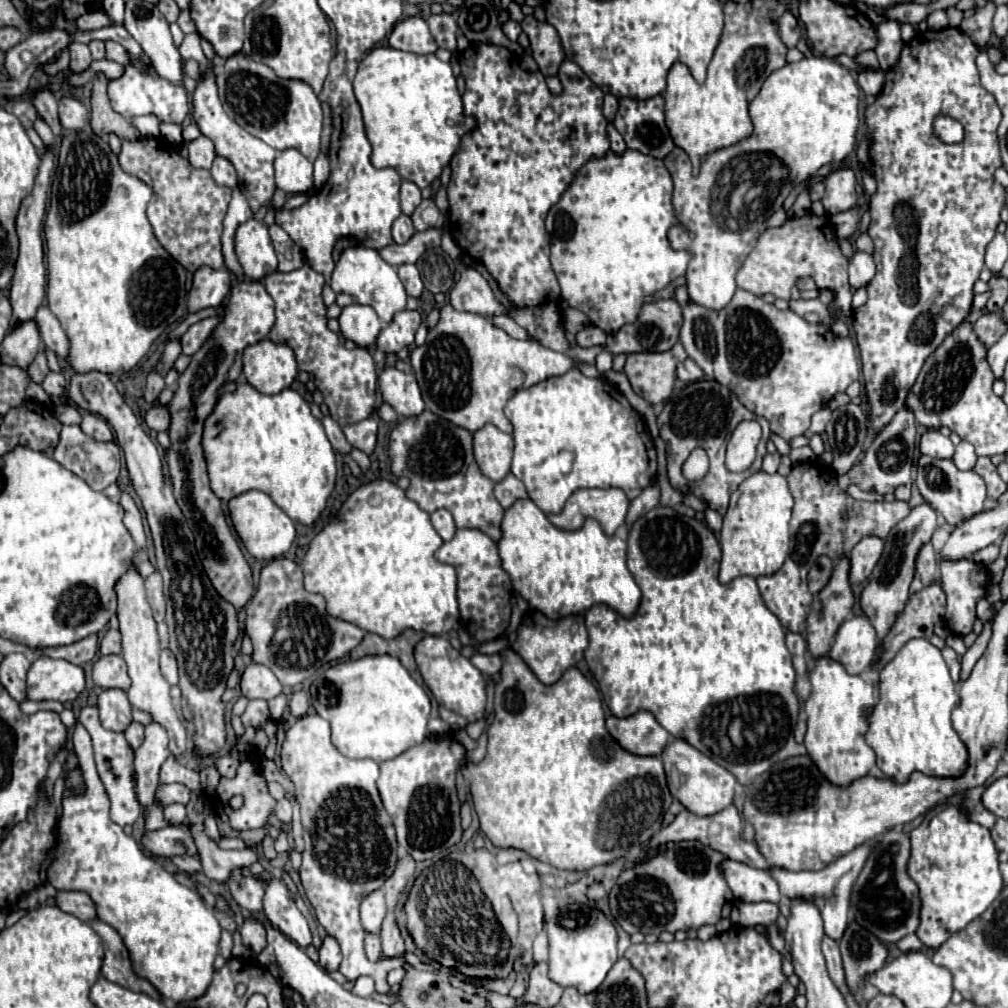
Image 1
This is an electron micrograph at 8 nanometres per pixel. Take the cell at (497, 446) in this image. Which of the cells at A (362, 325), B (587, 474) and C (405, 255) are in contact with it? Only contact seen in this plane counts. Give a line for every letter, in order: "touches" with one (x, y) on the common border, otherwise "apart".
A: apart
B: touches (513, 452)
C: apart

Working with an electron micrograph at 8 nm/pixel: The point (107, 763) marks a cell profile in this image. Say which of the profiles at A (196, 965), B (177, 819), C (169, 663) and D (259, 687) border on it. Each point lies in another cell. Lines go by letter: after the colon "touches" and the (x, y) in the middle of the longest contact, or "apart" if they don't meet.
A: touches (98, 775)
B: apart
C: apart
D: apart

